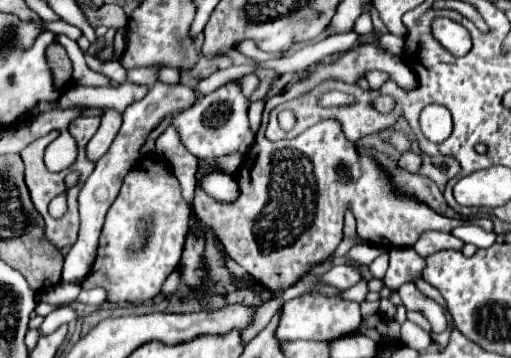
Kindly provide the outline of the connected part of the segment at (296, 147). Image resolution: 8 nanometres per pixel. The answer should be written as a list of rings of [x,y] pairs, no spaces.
[[[377,46],[357,48],[351,54],[345,54],[345,58],[341,58],[341,62],[337,62],[333,66],[319,66],[317,74],[313,74],[305,82],[293,86],[289,92],[271,98],[265,104],[263,122],[261,122],[261,128],[259,128],[259,132],[255,136],[253,146],[247,152],[247,162],[235,174],[235,180],[237,180],[237,186],[239,186],[237,200],[233,200],[233,202],[217,202],[201,186],[195,188],[195,198],[193,198],[195,214],[205,222],[207,228],[211,228],[221,238],[229,258],[233,258],[237,264],[241,264],[253,278],[257,278],[263,286],[267,286],[275,296],[279,296],[283,290],[291,288],[299,278],[303,278],[315,266],[323,264],[335,252],[335,248],[341,242],[343,214],[345,214],[347,208],[351,208],[355,218],[357,218],[357,234],[363,240],[369,240],[369,242],[373,242],[377,246],[385,244],[385,248],[413,246],[413,242],[417,242],[417,238],[427,230],[451,232],[455,226],[463,226],[463,224],[476,224],[481,226],[483,230],[487,230],[487,232],[493,230],[493,222],[487,217],[473,220],[453,220],[453,218],[445,218],[445,216],[433,212],[429,206],[425,206],[425,204],[421,204],[421,202],[417,202],[413,198],[405,198],[405,196],[395,194],[395,190],[389,184],[387,174],[375,164],[375,160],[357,154],[355,144],[349,142],[343,136],[341,126],[335,120],[323,120],[323,122],[311,126],[307,132],[303,132],[303,134],[299,134],[297,138],[291,138],[291,140],[269,142],[265,138],[269,112],[275,106],[279,106],[279,102],[295,98],[297,92],[309,92],[311,88],[319,86],[325,80],[341,80],[341,82],[347,82],[347,84],[355,84],[357,78],[365,74],[365,70],[387,72],[389,78],[399,88],[403,88],[405,92],[415,90],[419,86],[417,75],[402,56],[389,54],[389,52],[385,52],[385,50],[377,48]]]

